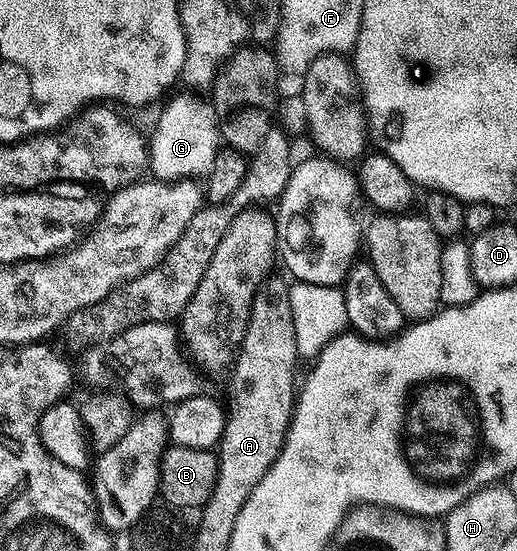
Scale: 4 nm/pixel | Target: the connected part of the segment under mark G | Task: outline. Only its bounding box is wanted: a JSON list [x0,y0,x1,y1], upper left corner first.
[148,93,221,183]

